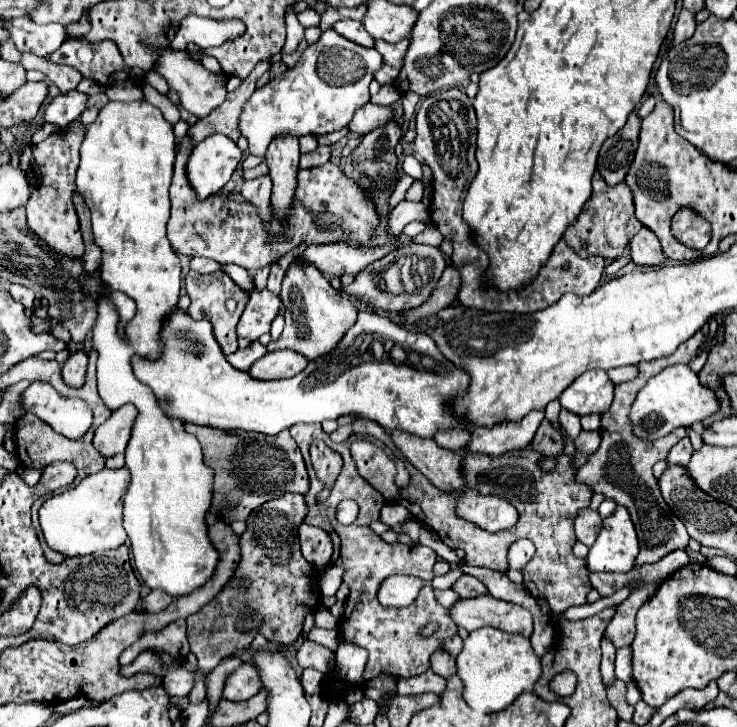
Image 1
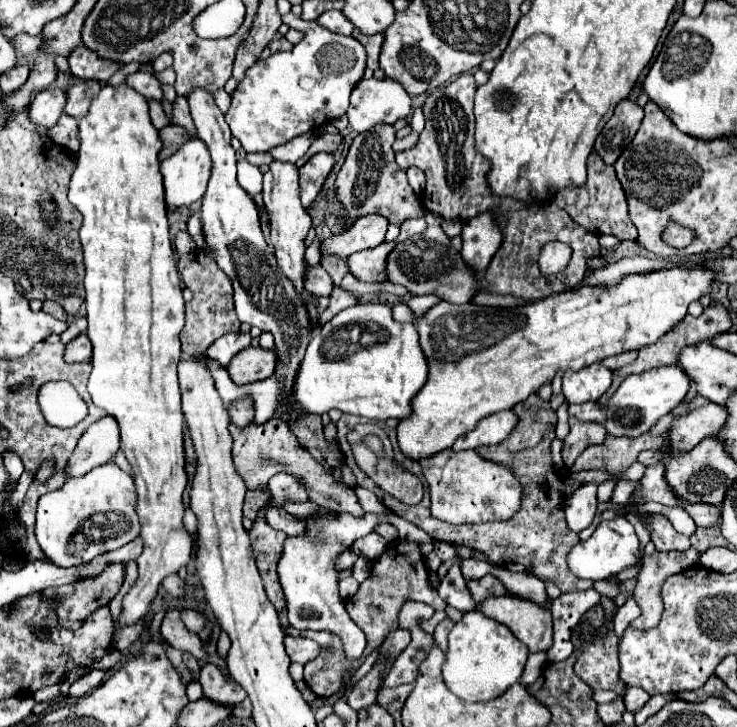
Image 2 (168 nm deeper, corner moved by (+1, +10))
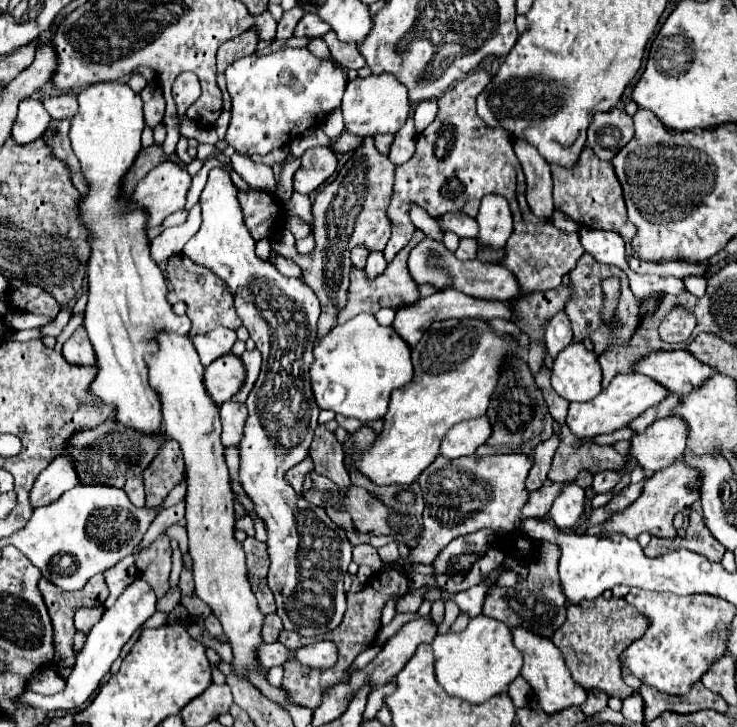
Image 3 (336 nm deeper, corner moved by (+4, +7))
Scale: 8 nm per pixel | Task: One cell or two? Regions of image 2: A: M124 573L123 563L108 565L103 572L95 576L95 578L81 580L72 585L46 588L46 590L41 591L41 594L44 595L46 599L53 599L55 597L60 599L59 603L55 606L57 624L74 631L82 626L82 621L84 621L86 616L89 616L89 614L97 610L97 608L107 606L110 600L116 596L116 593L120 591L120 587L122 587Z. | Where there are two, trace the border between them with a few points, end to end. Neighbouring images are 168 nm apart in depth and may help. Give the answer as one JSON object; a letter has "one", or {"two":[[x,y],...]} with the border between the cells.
{"A":"one"}

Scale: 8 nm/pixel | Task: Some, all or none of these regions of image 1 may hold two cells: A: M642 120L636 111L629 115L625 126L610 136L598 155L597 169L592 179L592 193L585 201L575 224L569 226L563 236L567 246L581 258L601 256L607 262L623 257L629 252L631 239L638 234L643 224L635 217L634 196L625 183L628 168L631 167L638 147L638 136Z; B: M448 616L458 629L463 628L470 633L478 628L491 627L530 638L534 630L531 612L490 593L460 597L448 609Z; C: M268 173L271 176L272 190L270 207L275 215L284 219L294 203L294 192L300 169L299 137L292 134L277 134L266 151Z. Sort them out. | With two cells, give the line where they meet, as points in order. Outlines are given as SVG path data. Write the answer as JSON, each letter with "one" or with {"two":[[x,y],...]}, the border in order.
{"A":{"two":[[598,171],[600,177],[608,185],[614,185],[619,182],[624,183]]},"B":"one","C":"one"}

